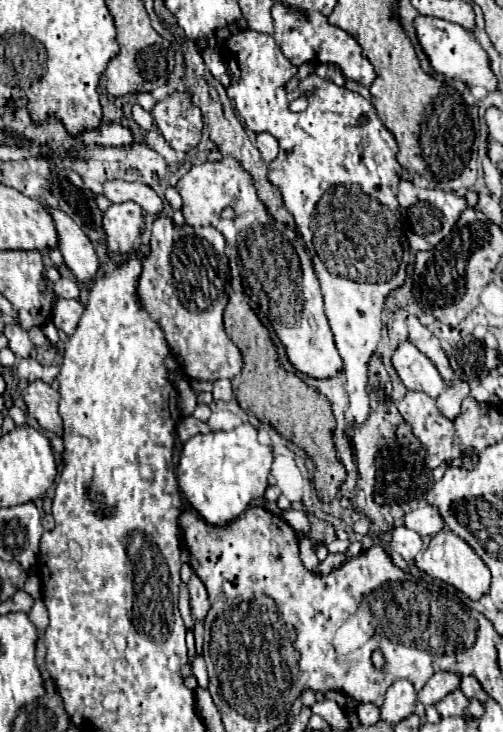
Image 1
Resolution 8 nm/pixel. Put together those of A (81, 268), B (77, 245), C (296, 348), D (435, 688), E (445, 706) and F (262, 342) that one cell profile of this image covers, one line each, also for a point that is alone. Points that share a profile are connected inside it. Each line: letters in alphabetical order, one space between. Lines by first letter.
A B
C
D
E
F

